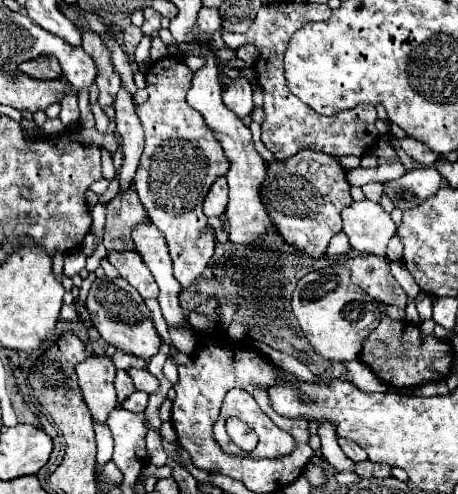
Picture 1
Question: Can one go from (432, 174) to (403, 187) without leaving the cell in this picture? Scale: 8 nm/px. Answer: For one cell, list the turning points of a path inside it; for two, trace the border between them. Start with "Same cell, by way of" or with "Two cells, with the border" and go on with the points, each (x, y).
Same cell, by way of (417, 178)

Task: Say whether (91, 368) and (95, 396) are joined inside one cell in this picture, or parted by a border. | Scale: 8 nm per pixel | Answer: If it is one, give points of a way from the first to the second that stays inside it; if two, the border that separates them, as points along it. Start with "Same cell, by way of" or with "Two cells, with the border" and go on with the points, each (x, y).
Same cell, by way of (96, 382)

